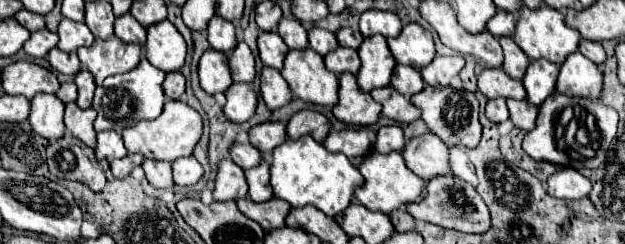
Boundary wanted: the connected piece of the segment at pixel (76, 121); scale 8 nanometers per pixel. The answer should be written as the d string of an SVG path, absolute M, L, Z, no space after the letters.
M69 102L65 106L65 126L67 130L79 138L81 142L85 142L87 146L95 148L97 146L97 134L93 130L93 122L95 122L95 110L81 110L75 102Z

